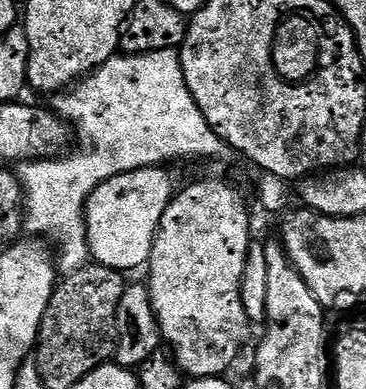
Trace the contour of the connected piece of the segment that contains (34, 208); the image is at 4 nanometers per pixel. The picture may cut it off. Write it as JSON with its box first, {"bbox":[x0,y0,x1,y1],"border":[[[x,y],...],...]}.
{"bbox":[16,50,236,273],"border":[[[177,50],[153,51],[152,53],[148,53],[147,55],[128,55],[125,53],[115,54],[114,58],[109,59],[108,62],[106,62],[102,67],[97,67],[96,70],[90,72],[89,75],[85,76],[85,78],[83,78],[81,82],[79,82],[77,85],[71,86],[69,90],[67,90],[65,93],[59,94],[57,98],[55,99],[58,99],[58,100],[56,100],[55,103],[52,104],[53,110],[57,112],[57,114],[61,116],[61,118],[65,119],[67,124],[69,124],[69,126],[73,128],[73,130],[76,132],[77,142],[78,142],[78,139],[80,142],[82,142],[82,148],[80,148],[79,151],[75,153],[75,155],[67,154],[65,157],[59,157],[56,159],[35,159],[33,161],[23,162],[21,166],[19,166],[22,168],[20,169],[17,168],[16,174],[18,176],[19,183],[22,184],[22,189],[24,192],[24,231],[25,231],[25,234],[30,237],[37,237],[39,240],[42,240],[42,241],[47,241],[46,239],[51,239],[51,241],[54,242],[56,246],[58,246],[59,255],[56,255],[57,266],[61,268],[61,270],[63,267],[64,269],[63,272],[66,272],[66,273],[69,273],[71,271],[79,271],[81,267],[87,266],[88,260],[91,258],[90,244],[87,243],[86,241],[86,201],[87,199],[90,198],[91,193],[95,189],[97,189],[97,187],[99,187],[101,183],[103,183],[104,181],[108,181],[109,179],[111,179],[112,177],[116,177],[117,175],[123,175],[124,173],[128,173],[129,171],[139,171],[141,167],[157,167],[159,165],[166,165],[166,162],[168,162],[169,159],[194,159],[197,157],[197,155],[199,155],[199,157],[202,159],[230,159],[230,158],[235,158],[235,155],[236,155],[236,152],[233,151],[231,147],[229,147],[229,145],[227,145],[227,143],[225,143],[225,141],[222,140],[221,137],[219,137],[217,134],[215,134],[215,132],[211,130],[210,126],[206,124],[206,118],[204,117],[202,113],[200,113],[200,109],[196,105],[196,101],[192,97],[190,90],[188,89],[186,82],[184,81],[184,77],[182,73],[182,61],[181,61],[179,52]]]}

